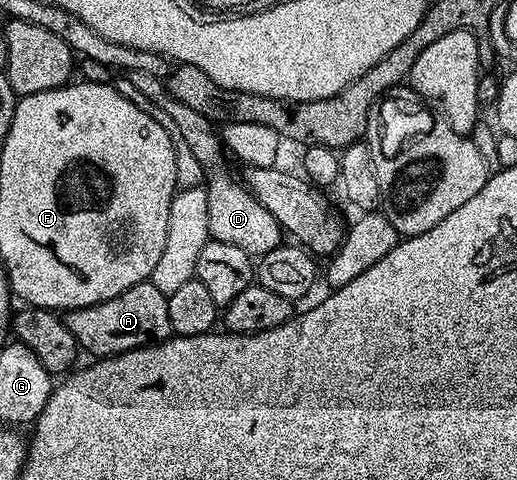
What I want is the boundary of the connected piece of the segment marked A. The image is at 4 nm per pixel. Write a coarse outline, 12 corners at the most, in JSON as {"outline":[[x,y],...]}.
{"outline":[[150,281],[63,321],[92,357],[172,335],[168,296]]}

